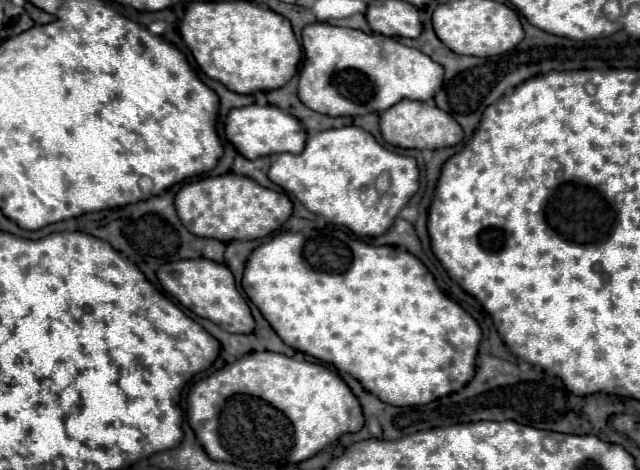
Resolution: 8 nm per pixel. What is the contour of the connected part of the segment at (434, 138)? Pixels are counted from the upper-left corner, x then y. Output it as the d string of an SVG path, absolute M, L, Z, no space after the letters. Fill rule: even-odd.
M403 99L397 105L389 107L389 111L383 111L379 117L381 117L379 119L381 135L393 147L403 147L403 149L445 149L445 147L459 145L463 141L461 125L451 115L445 115L445 111L439 109L433 99L425 102Z

